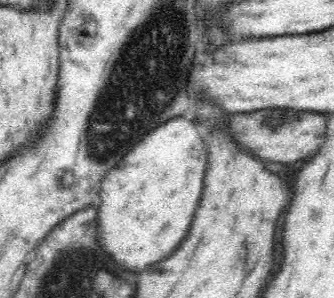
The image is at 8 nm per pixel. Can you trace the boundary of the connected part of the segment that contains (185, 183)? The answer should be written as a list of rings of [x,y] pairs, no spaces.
[[[191,114],[166,120],[136,142],[101,182],[98,236],[104,251],[122,268],[141,272],[173,254],[186,238],[200,201],[208,161],[199,130]]]

